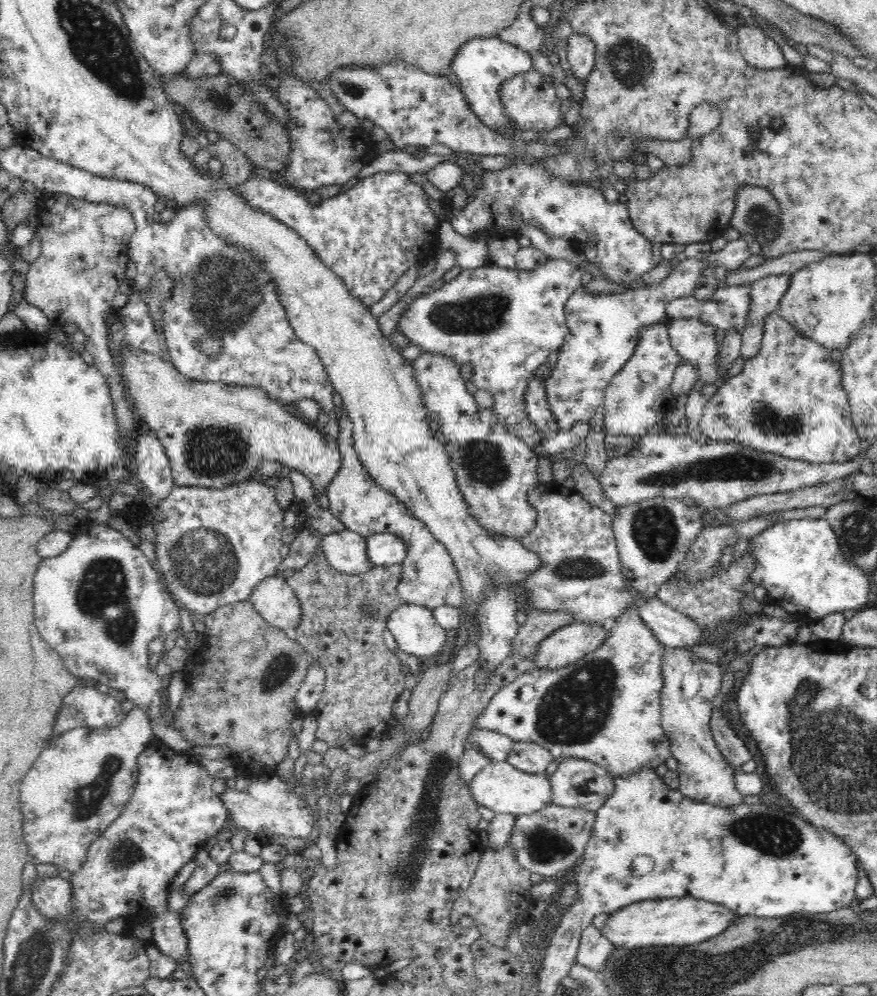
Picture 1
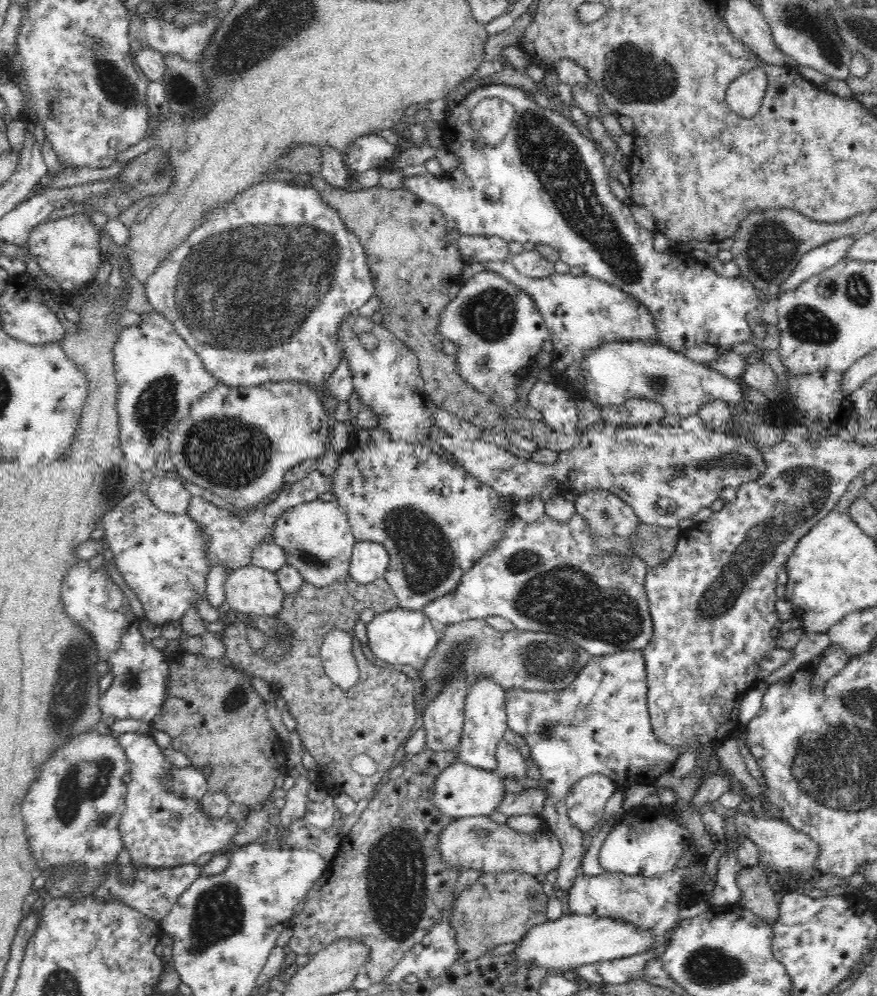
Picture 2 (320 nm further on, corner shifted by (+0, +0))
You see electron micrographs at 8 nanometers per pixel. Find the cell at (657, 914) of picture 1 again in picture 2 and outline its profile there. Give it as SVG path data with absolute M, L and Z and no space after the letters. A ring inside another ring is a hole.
M572 912L570 915L559 914L553 921L547 920L533 926L519 940L514 950L518 964L541 966L548 970L559 970L559 974L570 968L584 964L596 964L606 960L624 958L642 954L653 945L653 934L649 930L608 918L607 916L584 916Z

